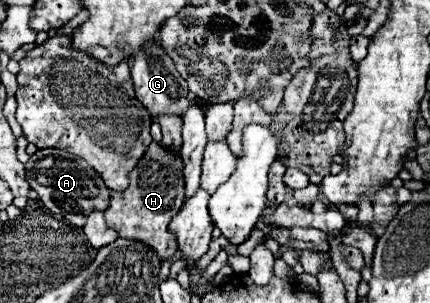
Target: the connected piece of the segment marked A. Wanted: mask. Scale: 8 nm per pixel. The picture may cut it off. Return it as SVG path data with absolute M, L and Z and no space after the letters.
M65 152L61 156L45 156L45 158L31 156L29 162L25 164L25 168L27 168L27 182L29 182L31 190L35 190L39 194L39 200L43 202L43 206L51 214L65 218L75 228L83 228L87 216L93 210L109 208L111 190L105 186L101 176L85 160L81 160L73 154Z

